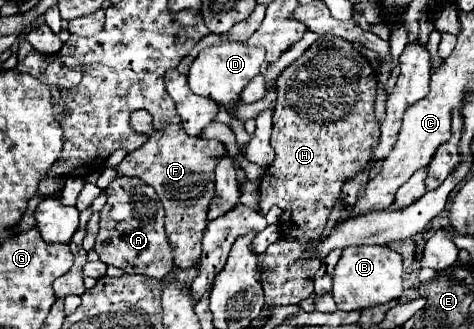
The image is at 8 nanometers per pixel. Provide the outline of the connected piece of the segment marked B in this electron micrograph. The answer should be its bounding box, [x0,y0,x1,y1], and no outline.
[333,245,403,311]

